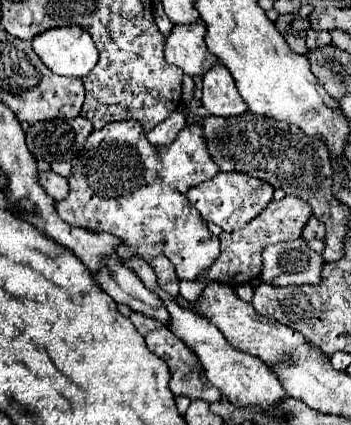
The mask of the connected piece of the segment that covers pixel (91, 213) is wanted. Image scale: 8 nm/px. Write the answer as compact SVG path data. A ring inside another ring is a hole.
M136 120L112 122L100 130L94 130L88 136L84 150L88 152L74 160L74 170L72 176L68 178L70 194L62 202L56 202L56 212L62 220L66 220L72 226L88 230L104 230L122 238L124 242L128 242L128 246L120 248L122 256L136 252L146 262L150 262L158 254L164 254L174 264L178 278L184 280L196 280L196 276L218 258L220 254L218 236L210 234L206 220L200 216L200 212L196 212L196 208L186 198L190 186L200 184L218 172L218 166L208 156L206 142L198 126L186 126L174 142L162 148L154 148L146 140L140 122Z

